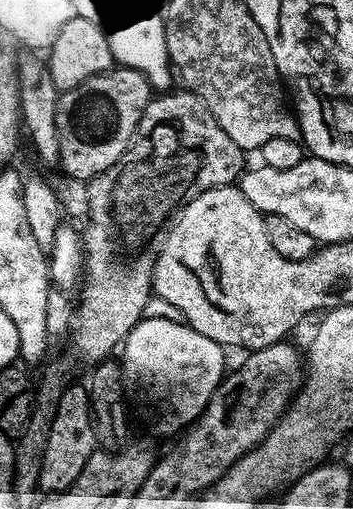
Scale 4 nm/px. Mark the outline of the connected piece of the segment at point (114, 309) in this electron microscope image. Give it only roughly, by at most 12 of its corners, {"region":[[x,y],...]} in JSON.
{"region":[[201,101],[90,196],[74,355],[109,359],[147,314],[177,212],[239,182]]}

